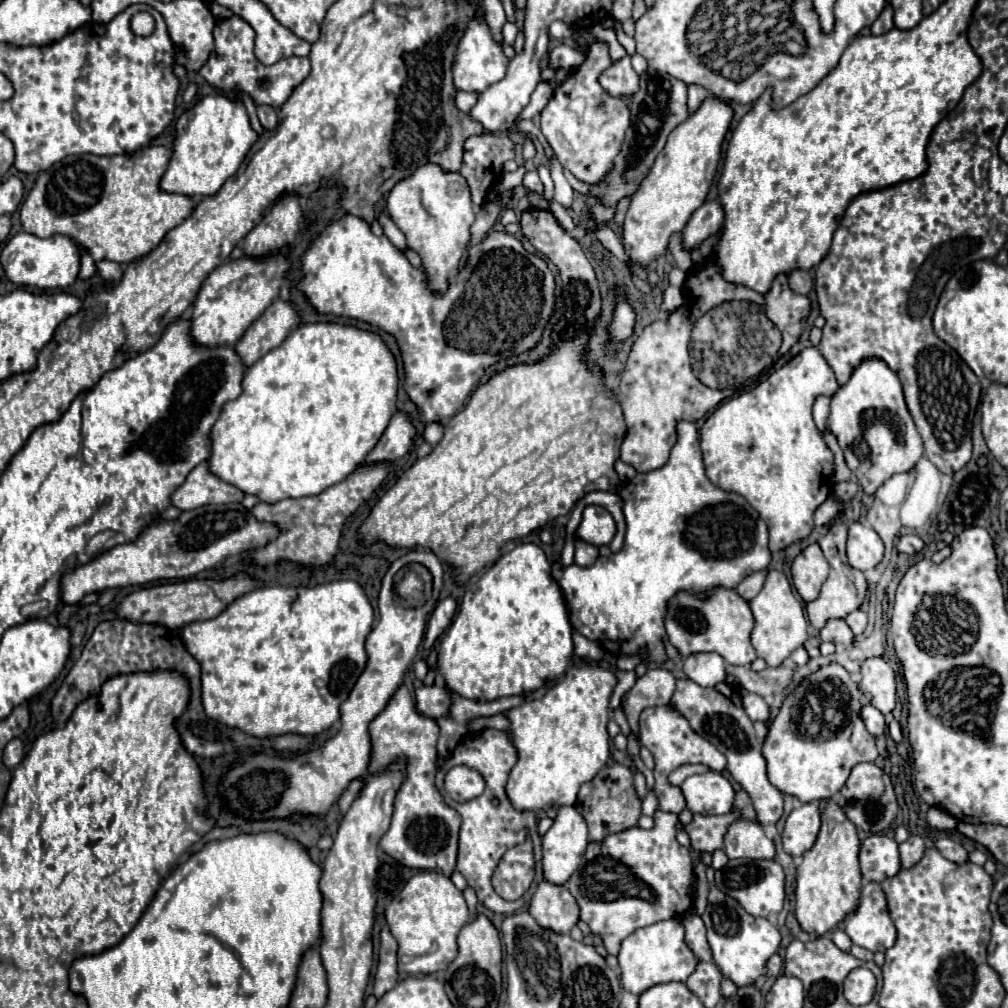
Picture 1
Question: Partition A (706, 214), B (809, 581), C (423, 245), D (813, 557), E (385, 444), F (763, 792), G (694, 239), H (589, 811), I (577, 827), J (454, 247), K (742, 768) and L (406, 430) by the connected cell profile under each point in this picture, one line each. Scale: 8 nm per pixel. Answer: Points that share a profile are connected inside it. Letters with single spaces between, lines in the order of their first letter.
A G
B D
C J
E L
F K
H
I

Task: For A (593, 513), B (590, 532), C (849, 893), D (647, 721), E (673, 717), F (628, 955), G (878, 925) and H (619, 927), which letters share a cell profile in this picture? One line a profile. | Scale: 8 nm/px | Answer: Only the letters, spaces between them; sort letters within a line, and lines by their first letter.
A B
C
D E
F
G
H

